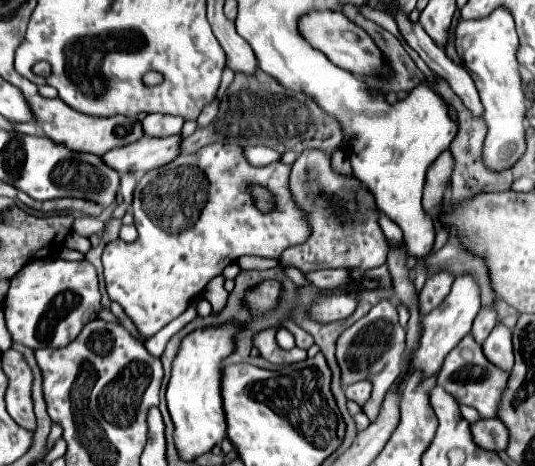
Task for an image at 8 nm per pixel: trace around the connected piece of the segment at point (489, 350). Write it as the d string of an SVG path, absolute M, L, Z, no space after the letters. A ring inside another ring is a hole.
M496 325L494 331L490 333L490 337L484 341L482 345L484 355L488 357L488 361L492 361L492 365L510 371L514 365L514 353L512 353L512 331L504 325Z

